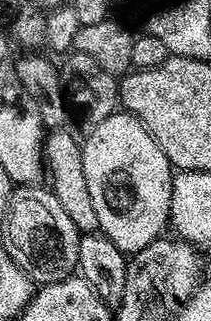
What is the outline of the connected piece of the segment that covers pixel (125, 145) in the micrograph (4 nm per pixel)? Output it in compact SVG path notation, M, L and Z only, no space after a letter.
M116 112L108 116L108 120L96 124L85 137L86 140L81 143L84 177L88 182L93 207L96 208L98 230L105 234L108 240L112 240L112 244L116 244L116 248L120 248L123 254L133 256L163 237L165 230L162 229L167 229L175 171L168 156L164 156L160 144L156 144L152 132L148 132L148 128L131 114Z

